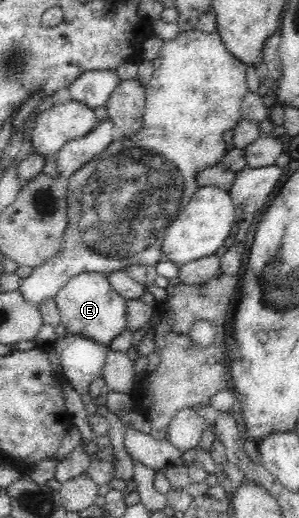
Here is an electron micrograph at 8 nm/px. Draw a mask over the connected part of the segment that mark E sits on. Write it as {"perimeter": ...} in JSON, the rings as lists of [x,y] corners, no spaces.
{"perimeter":[[[98,272],[80,273],[68,280],[54,299],[68,335],[91,338],[113,351],[126,352],[132,346],[132,331],[126,326],[126,299],[112,289],[106,275]]]}

